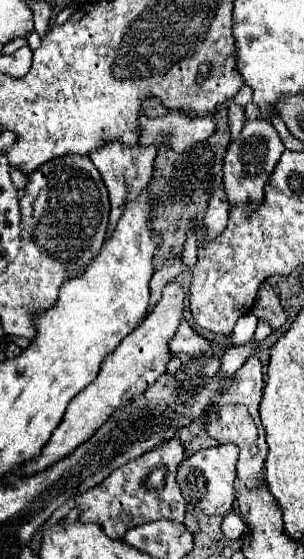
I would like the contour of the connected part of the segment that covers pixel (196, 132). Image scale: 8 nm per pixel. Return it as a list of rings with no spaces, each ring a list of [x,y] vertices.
[[[172,111],[170,115],[156,117],[156,119],[140,117],[138,123],[140,123],[138,145],[148,147],[154,141],[158,141],[160,145],[170,141],[170,147],[174,151],[184,151],[196,141],[208,139],[216,129],[216,123],[210,117],[190,119],[190,115],[182,115],[178,111]]]

